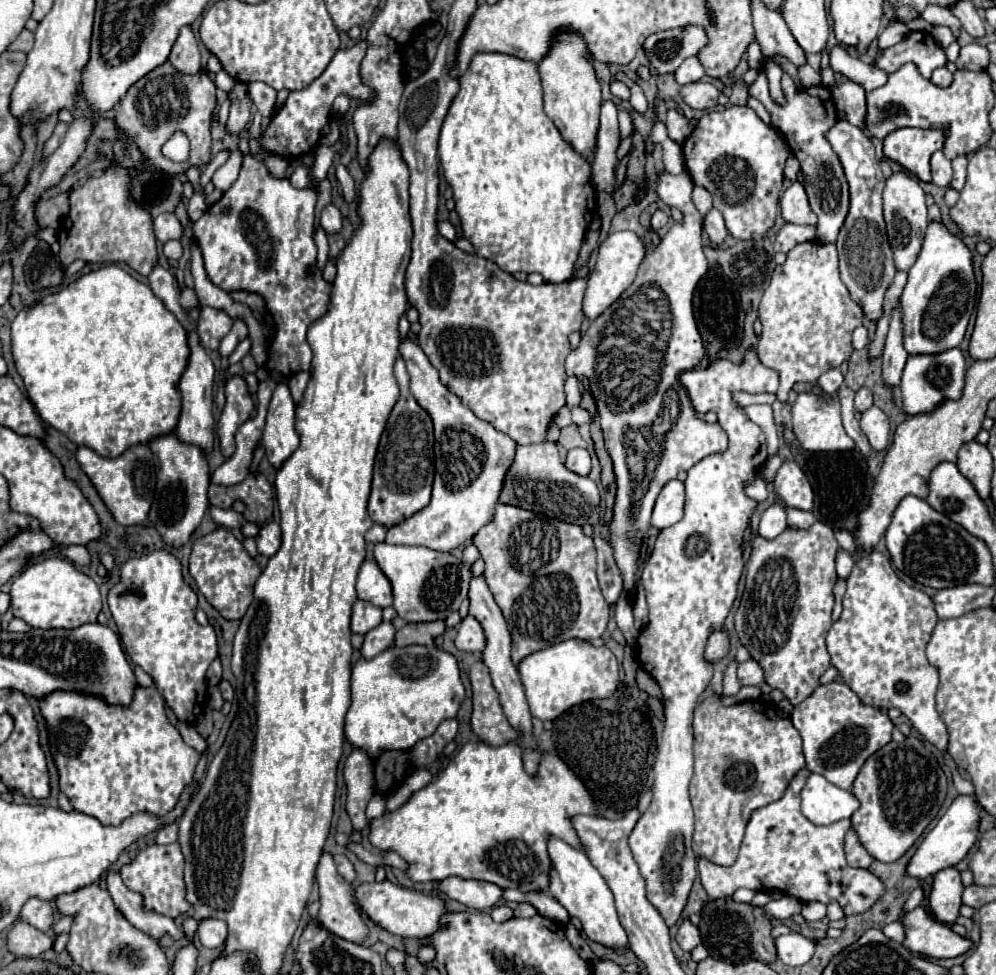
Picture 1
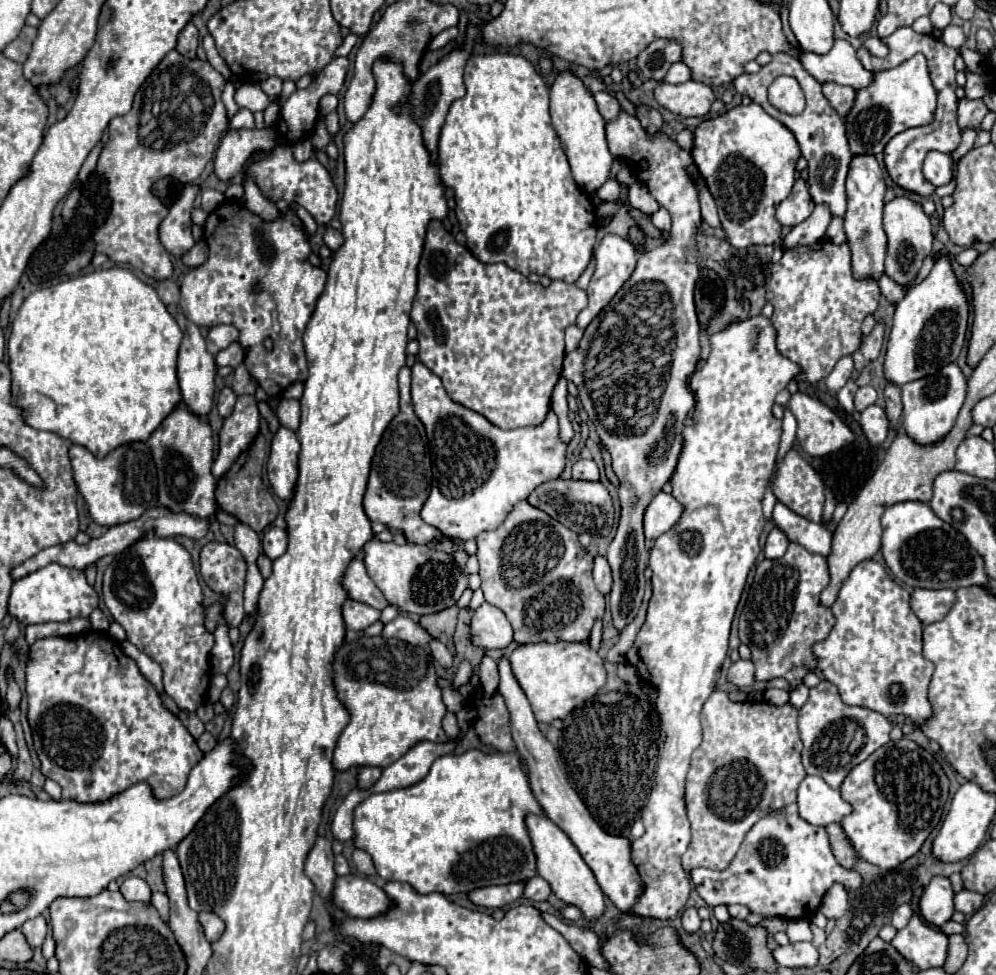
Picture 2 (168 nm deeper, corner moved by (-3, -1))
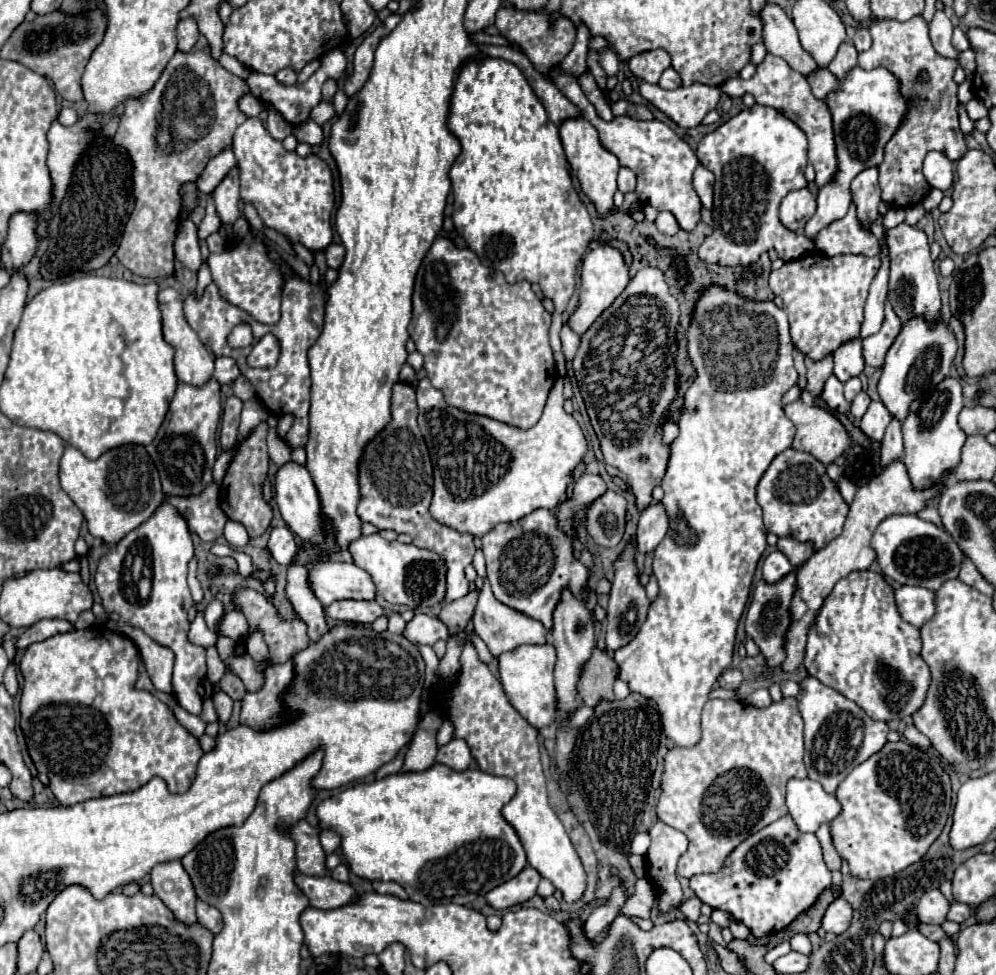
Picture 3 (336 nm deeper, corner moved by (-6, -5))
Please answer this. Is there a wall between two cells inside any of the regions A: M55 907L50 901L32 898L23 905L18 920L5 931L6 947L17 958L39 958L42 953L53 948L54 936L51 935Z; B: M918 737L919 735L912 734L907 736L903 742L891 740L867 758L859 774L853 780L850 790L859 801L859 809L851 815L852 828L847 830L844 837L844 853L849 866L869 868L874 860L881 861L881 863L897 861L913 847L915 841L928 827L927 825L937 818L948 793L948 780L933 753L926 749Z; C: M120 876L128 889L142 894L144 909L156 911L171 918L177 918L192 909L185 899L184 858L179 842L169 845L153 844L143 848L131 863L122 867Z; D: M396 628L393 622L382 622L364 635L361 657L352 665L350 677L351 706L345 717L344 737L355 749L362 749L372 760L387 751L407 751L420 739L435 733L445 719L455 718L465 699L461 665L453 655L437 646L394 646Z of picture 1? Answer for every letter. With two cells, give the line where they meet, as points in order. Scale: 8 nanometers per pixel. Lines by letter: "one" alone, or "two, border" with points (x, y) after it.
A: two, border (18, 920), (31, 924), (50, 934)
B: two, border (852, 828), (860, 844), (874, 859)
C: one
D: two, border (393, 646), (391, 645), (369, 658), (361, 656)

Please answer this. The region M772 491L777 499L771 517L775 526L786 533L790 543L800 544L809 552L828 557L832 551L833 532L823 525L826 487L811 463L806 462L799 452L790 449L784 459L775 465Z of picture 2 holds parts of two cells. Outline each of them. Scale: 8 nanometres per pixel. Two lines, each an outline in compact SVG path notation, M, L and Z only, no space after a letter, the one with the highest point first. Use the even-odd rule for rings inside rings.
M790 449L784 459L775 465L772 491L777 501L795 514L823 523L825 484L811 463L806 462L796 450Z
M776 501L771 517L775 526L786 533L790 543L804 546L809 552L828 557L832 551L833 532L823 523L812 522L795 514L788 506Z

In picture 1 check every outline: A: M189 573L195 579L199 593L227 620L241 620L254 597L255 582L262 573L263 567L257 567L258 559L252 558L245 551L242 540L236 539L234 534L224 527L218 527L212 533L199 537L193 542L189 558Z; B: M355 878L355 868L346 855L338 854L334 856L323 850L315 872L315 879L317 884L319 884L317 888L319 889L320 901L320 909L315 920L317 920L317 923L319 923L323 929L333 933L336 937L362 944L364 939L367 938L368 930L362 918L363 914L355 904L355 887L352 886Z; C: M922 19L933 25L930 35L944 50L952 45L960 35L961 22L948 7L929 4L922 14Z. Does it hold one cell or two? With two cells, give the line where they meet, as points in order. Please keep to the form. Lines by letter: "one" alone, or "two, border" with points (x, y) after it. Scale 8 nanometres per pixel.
A: one
B: two, border (334, 856), (333, 862), (336, 870), (351, 884)
C: two, border (933, 26), (947, 26), (955, 38)

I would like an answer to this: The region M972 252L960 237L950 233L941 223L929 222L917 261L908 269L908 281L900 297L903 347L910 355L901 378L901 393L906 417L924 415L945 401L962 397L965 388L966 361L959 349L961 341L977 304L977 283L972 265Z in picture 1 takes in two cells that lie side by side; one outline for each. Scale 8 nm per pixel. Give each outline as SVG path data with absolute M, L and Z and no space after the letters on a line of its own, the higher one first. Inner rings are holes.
M929 222L917 261L908 269L908 281L900 297L903 347L910 356L934 356L959 348L977 304L977 283L972 265L972 252L960 237L950 233L941 223Z
M959 348L934 356L909 356L900 383L905 416L924 415L945 401L961 398L965 388L965 362L965 356Z

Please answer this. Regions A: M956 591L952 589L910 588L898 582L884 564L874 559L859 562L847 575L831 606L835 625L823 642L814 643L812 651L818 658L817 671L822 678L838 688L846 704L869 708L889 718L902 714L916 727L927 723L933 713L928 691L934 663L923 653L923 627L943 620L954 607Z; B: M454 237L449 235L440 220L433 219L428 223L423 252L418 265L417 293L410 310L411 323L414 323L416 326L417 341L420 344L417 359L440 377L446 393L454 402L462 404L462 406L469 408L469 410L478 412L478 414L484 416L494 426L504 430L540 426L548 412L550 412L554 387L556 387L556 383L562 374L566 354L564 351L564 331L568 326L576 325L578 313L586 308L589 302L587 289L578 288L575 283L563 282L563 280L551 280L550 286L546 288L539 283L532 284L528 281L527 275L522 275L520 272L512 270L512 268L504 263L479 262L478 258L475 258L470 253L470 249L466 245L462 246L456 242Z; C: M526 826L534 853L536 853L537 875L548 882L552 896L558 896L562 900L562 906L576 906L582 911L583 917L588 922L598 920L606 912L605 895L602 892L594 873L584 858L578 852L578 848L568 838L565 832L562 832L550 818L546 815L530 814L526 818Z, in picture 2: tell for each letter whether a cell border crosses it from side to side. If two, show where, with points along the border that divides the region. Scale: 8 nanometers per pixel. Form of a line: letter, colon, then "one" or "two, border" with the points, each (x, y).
A: two, border (911, 590), (910, 609), (923, 626)
B: one
C: one

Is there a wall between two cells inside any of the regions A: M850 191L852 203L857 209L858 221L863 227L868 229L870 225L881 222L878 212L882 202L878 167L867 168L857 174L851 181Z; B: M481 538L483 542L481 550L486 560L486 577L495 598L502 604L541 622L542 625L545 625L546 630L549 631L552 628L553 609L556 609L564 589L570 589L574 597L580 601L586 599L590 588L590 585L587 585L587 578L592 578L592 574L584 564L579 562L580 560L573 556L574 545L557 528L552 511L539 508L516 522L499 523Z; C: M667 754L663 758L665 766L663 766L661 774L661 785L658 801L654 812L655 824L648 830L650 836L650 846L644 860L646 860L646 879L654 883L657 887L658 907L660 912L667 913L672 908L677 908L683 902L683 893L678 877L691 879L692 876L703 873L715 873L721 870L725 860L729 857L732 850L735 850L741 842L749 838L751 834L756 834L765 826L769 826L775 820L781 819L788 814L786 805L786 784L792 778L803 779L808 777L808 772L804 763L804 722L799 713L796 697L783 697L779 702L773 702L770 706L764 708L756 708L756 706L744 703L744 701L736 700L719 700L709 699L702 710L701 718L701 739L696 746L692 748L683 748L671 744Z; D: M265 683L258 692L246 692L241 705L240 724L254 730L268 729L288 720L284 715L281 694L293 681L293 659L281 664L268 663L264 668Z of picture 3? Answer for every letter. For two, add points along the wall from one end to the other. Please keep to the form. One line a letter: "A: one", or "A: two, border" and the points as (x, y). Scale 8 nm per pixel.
A: one
B: one
C: two, border (655, 819), (678, 829), (686, 837), (686, 848), (678, 857), (675, 868), (678, 876)
D: one

